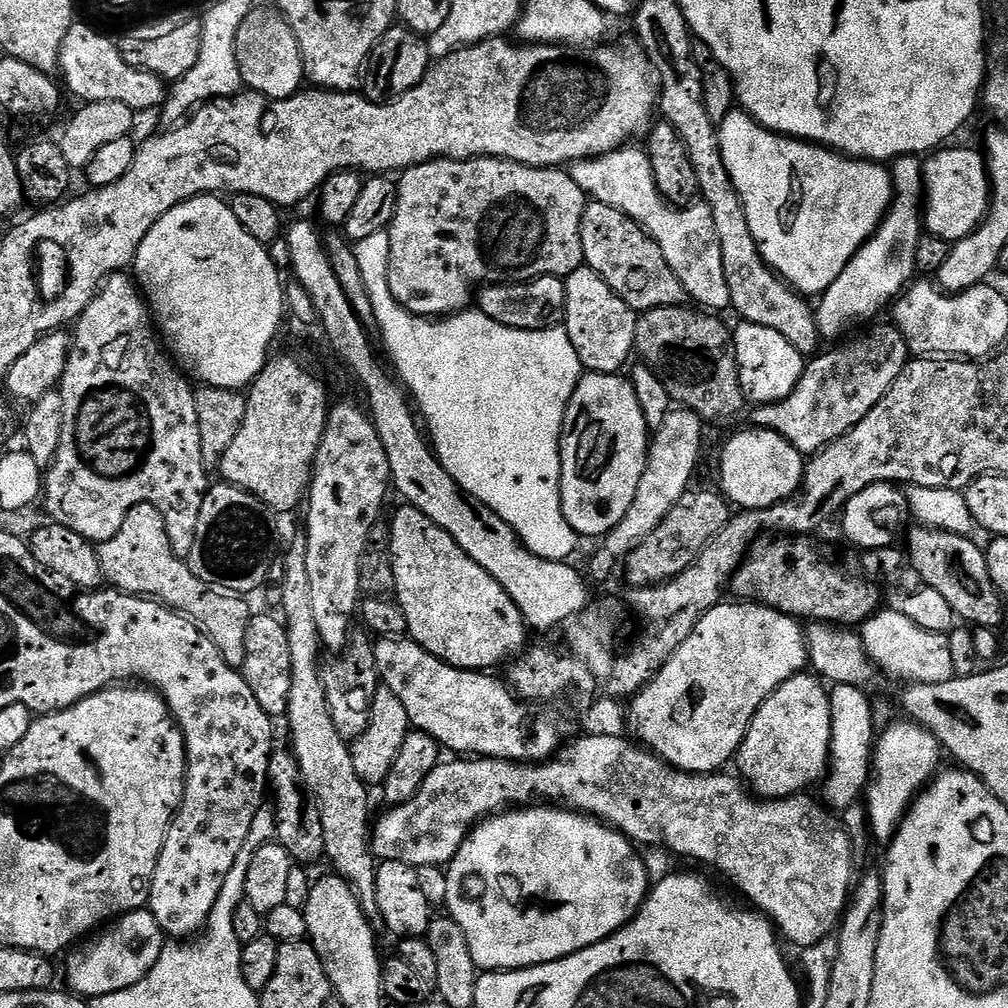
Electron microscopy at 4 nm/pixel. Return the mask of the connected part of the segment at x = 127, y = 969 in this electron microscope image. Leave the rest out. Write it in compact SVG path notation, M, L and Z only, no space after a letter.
M147 910L125 912L108 930L101 940L89 946L88 952L73 951L68 960L67 987L81 998L114 994L142 982L142 978L146 978L158 962L166 943L164 931L158 926L158 918Z

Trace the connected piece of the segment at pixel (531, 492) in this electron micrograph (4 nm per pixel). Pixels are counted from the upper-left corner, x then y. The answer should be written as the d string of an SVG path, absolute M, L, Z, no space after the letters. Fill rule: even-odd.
M373 238L367 241L366 248L370 250L370 256L367 260L364 255L363 245L355 245L355 258L359 261L359 268L362 270L363 281L366 282L367 292L371 294L370 302L376 305L376 318L380 336L384 339L384 348L388 351L388 356L392 359L391 367L396 367L395 375L403 384L403 387L410 393L423 423L426 425L427 435L430 437L430 443L435 451L440 464L454 478L457 488L465 496L471 496L479 504L484 504L493 512L502 518L512 527L516 537L521 544L542 560L567 561L568 556L576 552L576 547L582 544L582 537L566 522L564 513L560 510L560 431L564 428L564 411L568 408L568 403L572 397L572 392L576 388L577 382L582 375L582 365L574 346L570 342L567 331L563 327L547 328L541 332L523 332L517 328L507 328L482 314L478 310L465 310L456 313L455 316L449 316L441 319L439 322L433 322L431 319L423 316L416 316L413 312L408 312L401 307L399 302L390 294L388 285L388 254L390 252L390 242L387 238Z

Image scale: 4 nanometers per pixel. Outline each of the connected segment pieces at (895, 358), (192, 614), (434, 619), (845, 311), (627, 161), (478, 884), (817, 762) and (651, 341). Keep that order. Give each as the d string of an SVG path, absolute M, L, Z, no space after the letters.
M890 322L880 324L877 328L854 337L853 340L847 340L840 342L845 344L840 344L829 352L821 351L813 355L805 363L804 373L798 378L798 386L794 386L789 396L782 398L777 404L759 405L753 411L756 413L753 414L751 423L757 428L766 428L778 433L802 454L815 454L822 451L827 444L833 444L855 424L862 422L862 418L866 418L866 414L870 414L870 410L878 406L878 402L890 390L890 386L894 386L898 374L902 374L902 370L908 365L910 353L904 335Z
M139 504L126 514L122 530L106 542L96 545L98 562L105 581L117 592L158 600L165 608L180 612L198 625L200 631L218 646L222 658L231 668L240 670L246 658L246 630L250 626L254 609L242 596L225 594L211 588L199 576L185 557L174 554L166 534L166 522L153 504Z
M400 506L393 514L388 529L388 555L392 558L396 583L394 600L400 605L406 618L407 635L415 644L444 663L455 668L468 668L471 672L496 670L492 668L499 664L507 665L525 651L526 625L519 610L498 595L496 579L486 574L486 570L482 570L482 566L474 562L474 558L467 556L458 542L454 542L454 538L446 534L446 530L434 526L434 522L430 522L430 518L422 514L422 510Z
M921 171L891 173L893 197L888 213L874 235L850 258L846 270L819 297L815 305L819 335L845 335L844 327L855 320L868 320L887 309L900 293L913 283L916 271L916 251L922 235L922 197L924 177Z
M636 146L617 148L615 152L607 152L604 156L571 165L570 174L574 182L578 182L585 197L626 214L652 236L685 293L691 299L693 296L701 309L727 309L730 290L724 281L722 250L718 246L716 231L712 229L710 210L703 202L693 202L686 208L674 208L665 204L658 194L658 186L654 186L647 151L643 147L632 147Z
M520 806L515 810L505 810L481 820L468 833L458 854L454 854L454 858L446 865L448 881L444 884L444 896L448 899L447 915L454 922L458 922L458 926L462 926L462 934L466 934L472 960L477 969L485 973L507 974L518 968L533 968L539 964L549 964L607 940L640 911L644 897L650 891L650 880L648 884L648 868L644 865L643 858L636 852L639 852L637 845L616 829L593 820L591 816L571 811L563 806Z
M812 674L791 676L786 683L768 695L766 702L762 702L762 706L754 714L744 733L744 741L740 743L740 751L734 757L734 764L735 767L740 767L739 775L743 783L750 786L757 797L784 800L787 796L795 796L808 790L816 779L817 783L825 775L830 762L831 744L832 718L829 693L825 685Z
M695 307L655 308L643 313L636 321L636 347L639 359L655 372L664 383L668 397L679 407L700 417L705 422L711 420L732 420L746 408L744 391L738 378L736 356L732 352L732 337L729 325L715 320L715 315Z

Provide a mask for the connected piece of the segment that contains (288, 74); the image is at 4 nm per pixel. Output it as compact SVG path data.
M253 7L242 22L236 39L236 60L240 63L240 78L245 89L268 96L272 100L285 100L301 91L305 83L304 62L292 28L275 7Z

